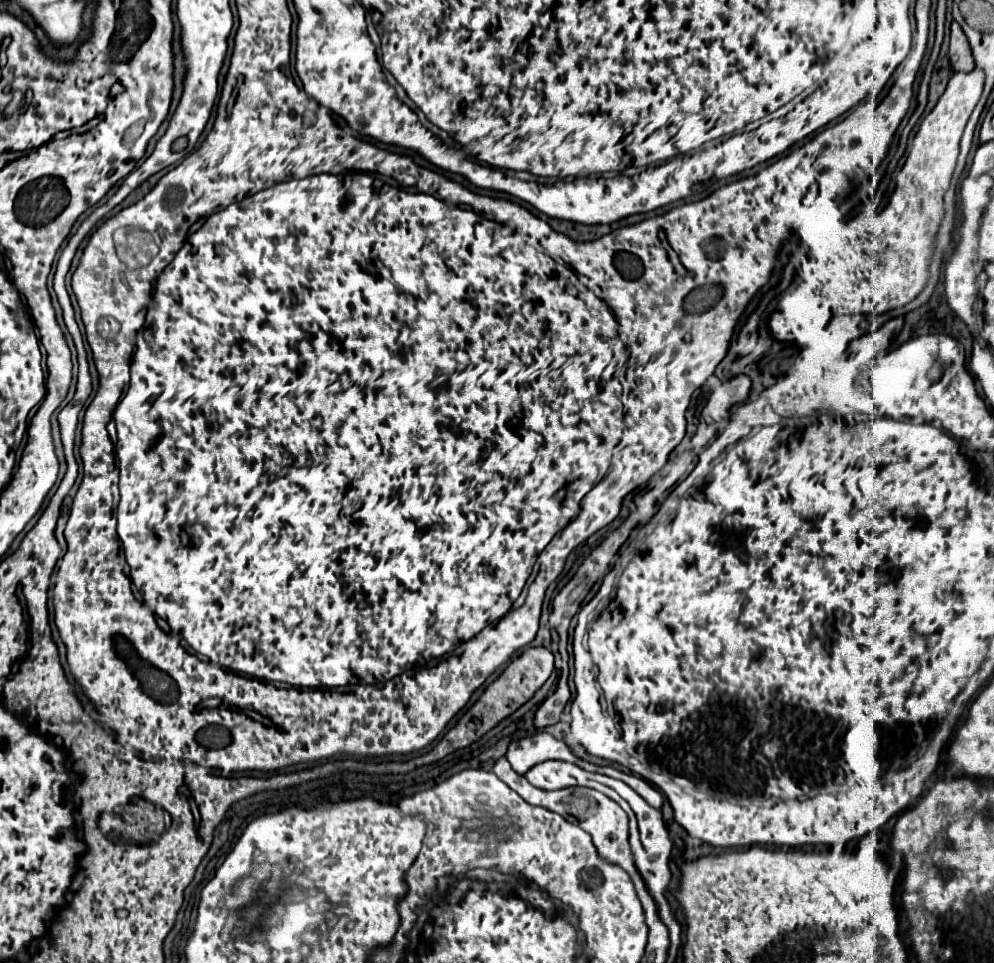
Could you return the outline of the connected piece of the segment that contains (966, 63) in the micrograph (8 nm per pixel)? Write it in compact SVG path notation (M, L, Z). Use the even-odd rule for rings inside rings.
M957 22L951 24L951 44L949 44L949 60L955 72L971 72L975 68L971 46L967 42L967 36L963 34L961 26Z

